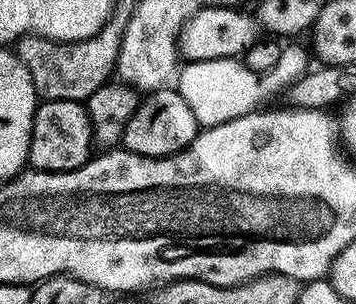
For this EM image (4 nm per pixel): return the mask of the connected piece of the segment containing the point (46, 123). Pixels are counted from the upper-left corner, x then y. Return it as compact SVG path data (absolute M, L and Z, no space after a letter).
M42 100L32 122L29 167L40 172L71 172L91 159L92 143L93 130L85 103L77 100Z

